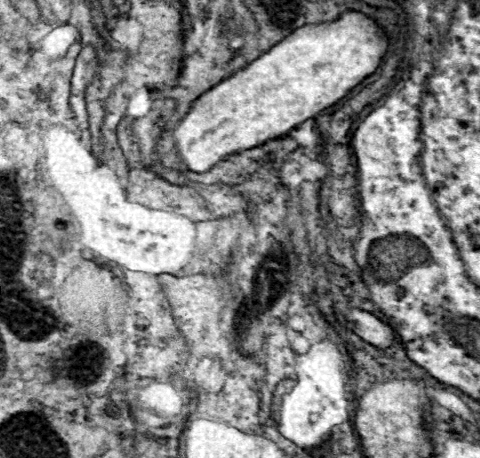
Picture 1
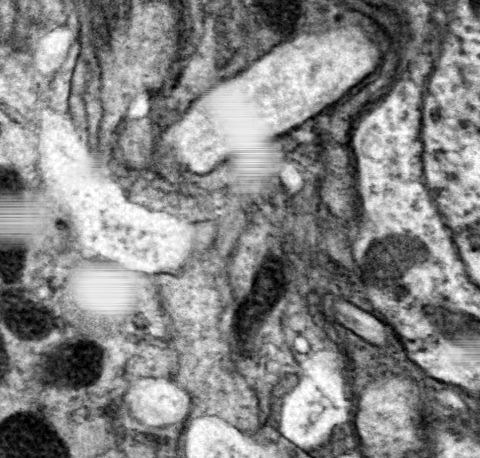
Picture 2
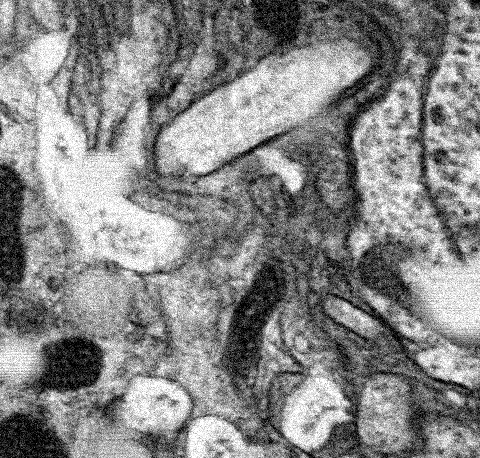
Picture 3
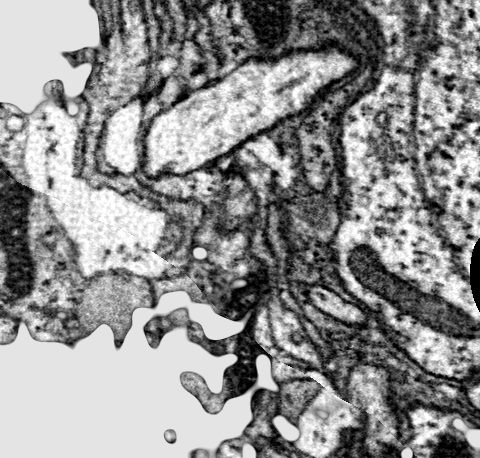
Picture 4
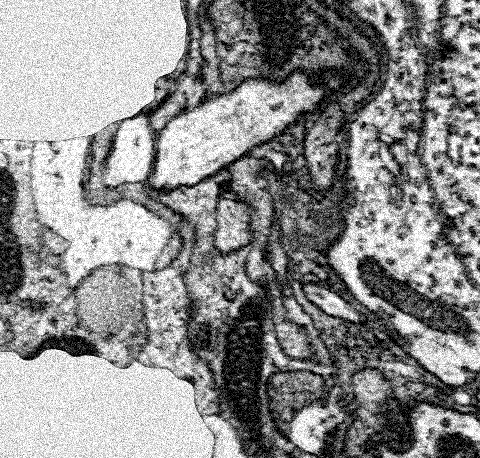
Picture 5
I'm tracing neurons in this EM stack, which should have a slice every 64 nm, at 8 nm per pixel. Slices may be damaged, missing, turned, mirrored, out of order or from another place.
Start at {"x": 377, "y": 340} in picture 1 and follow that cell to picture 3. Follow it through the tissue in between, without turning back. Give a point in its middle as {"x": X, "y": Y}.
{"x": 340, "y": 311}

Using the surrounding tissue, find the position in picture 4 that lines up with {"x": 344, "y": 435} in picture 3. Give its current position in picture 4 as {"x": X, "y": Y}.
{"x": 353, "y": 442}

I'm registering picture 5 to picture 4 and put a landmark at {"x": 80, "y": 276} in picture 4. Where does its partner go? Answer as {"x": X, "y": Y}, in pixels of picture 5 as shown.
{"x": 71, "y": 269}

